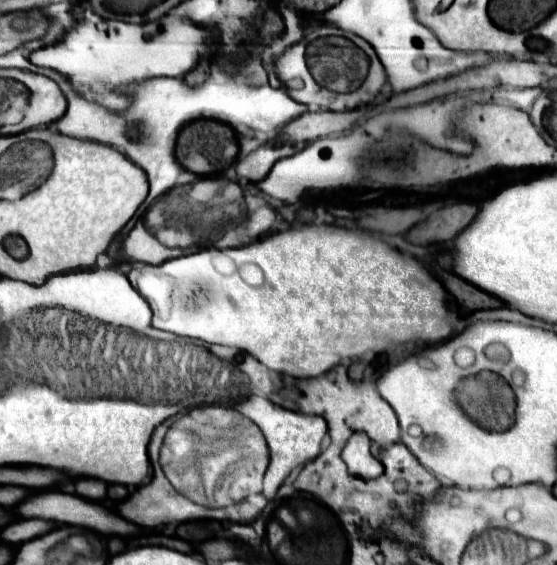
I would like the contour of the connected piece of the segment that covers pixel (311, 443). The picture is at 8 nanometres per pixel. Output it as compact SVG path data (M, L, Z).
M248 396L244 402L240 402L236 406L236 410L242 412L246 418L250 418L262 430L262 434L268 442L268 448L270 448L270 464L268 464L268 470L264 476L264 490L260 494L250 496L250 502L254 506L260 506L260 510L262 510L276 496L280 484L286 480L286 476L294 468L314 460L320 454L320 444L328 434L328 426L322 416L308 416L308 414L298 414L292 410L286 410L286 408L272 404L268 398L262 398L262 396Z

